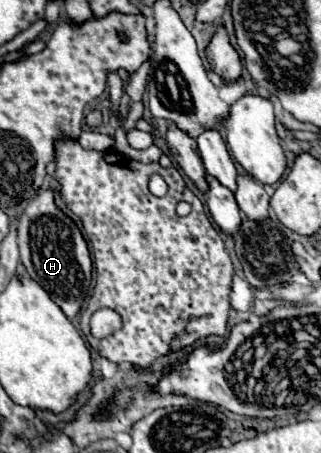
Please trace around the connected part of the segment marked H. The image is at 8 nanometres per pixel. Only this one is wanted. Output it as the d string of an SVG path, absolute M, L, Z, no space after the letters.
M51 190L39 194L27 204L17 226L17 244L21 262L29 274L71 320L79 314L91 284L91 256L85 238L77 226L55 206Z

